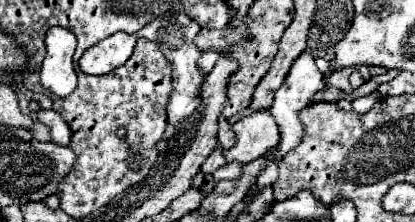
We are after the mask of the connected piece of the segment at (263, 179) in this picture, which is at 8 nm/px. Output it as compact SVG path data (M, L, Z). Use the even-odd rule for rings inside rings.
M303 52L303 54L293 62L293 66L291 66L291 70L289 70L285 82L281 84L281 88L275 92L275 100L273 100L273 106L271 106L271 114L273 114L273 118L275 118L277 124L279 124L279 130L281 130L281 142L279 142L275 148L269 150L271 160L267 162L267 166L263 168L263 172L259 172L255 184L253 184L251 190L247 192L247 196L245 196L245 200L243 200L245 206L251 204L251 200L255 198L255 194L259 194L263 188L271 186L271 184L277 180L281 158L283 158L291 148L295 148L295 146L299 144L301 136L303 136L303 122L299 120L299 110L303 110L305 106L309 106L311 96L313 96L317 90L321 90L323 86L325 86L325 84L323 84L323 74L317 70L313 56L311 56L309 52Z

